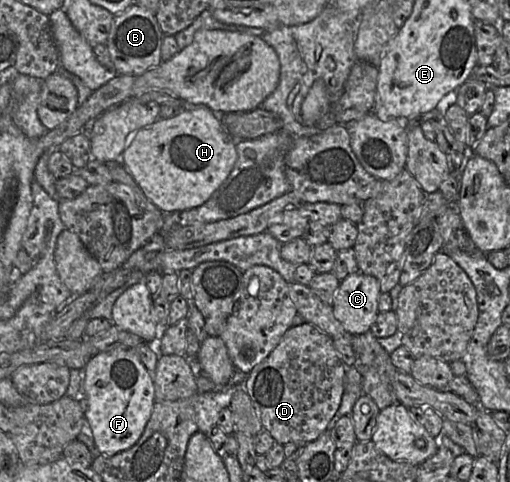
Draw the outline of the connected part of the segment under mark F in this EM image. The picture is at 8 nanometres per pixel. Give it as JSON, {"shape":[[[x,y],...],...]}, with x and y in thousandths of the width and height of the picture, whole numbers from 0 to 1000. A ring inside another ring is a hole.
{"shape":[[[249,722],[224,724],[180,739],[167,757],[165,772],[163,813],[169,824],[165,865],[178,892],[190,938],[220,948],[251,934],[276,907],[300,851],[304,836],[300,774],[294,774],[267,734]]]}

